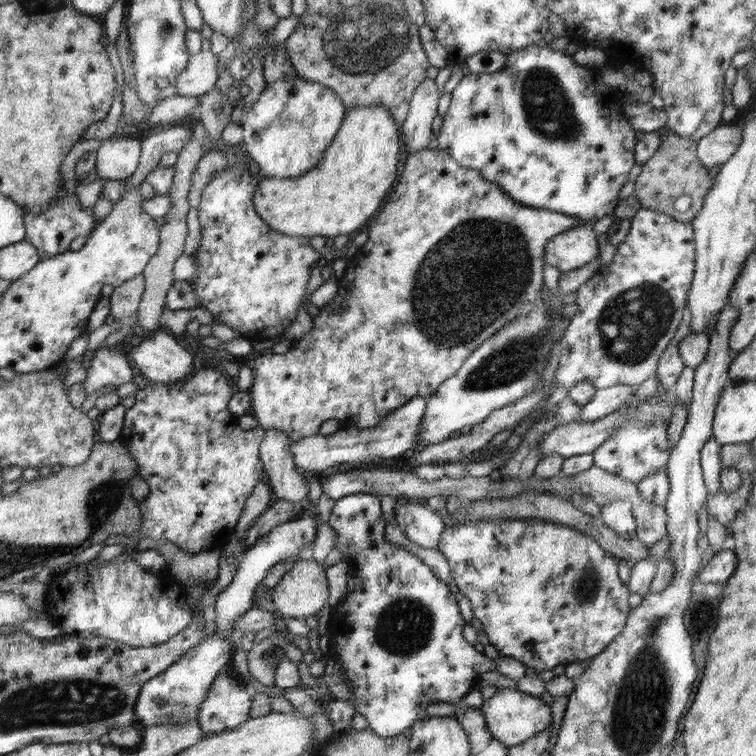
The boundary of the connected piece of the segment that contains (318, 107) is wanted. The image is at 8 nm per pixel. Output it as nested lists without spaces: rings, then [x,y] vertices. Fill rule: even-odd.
[[[280,80],[267,84],[260,98],[244,113],[242,145],[258,163],[260,175],[296,178],[318,166],[342,125],[347,107],[330,88],[314,81]]]

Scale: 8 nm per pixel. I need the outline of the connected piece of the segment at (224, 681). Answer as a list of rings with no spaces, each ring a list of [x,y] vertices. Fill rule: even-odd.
[[[228,667],[216,678],[197,716],[204,737],[243,726],[250,718],[250,704],[252,696],[246,692],[246,684]]]

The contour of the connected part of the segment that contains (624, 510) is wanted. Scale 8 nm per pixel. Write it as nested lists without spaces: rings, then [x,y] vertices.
[[[617,501],[603,507],[599,518],[605,526],[624,539],[638,536],[637,522],[631,512],[631,505],[627,501]]]

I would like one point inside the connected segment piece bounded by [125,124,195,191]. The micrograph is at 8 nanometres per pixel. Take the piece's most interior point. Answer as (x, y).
(171, 139)

